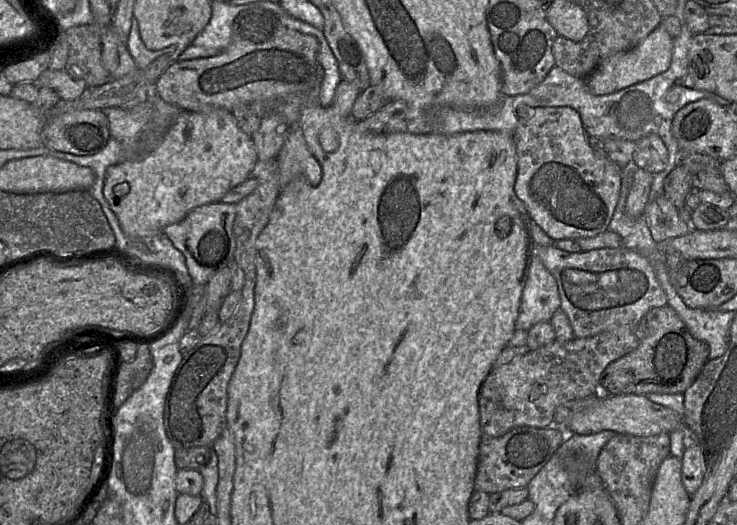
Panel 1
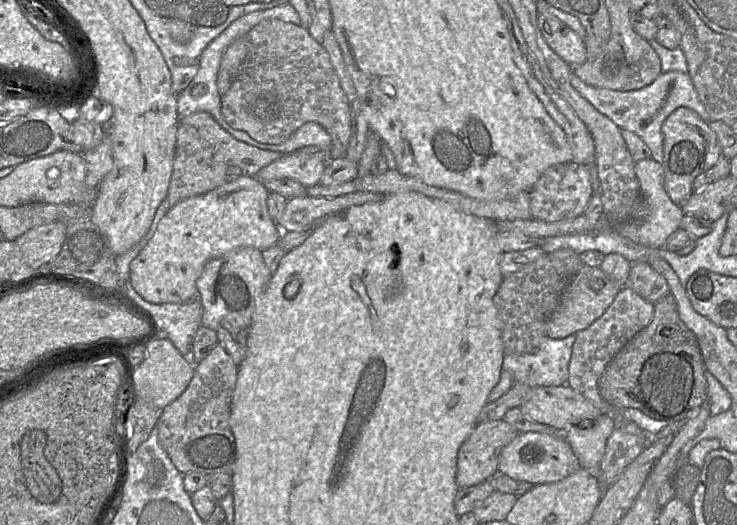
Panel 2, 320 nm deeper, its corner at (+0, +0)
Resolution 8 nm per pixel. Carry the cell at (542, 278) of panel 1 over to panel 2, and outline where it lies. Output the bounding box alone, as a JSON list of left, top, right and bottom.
[502,335,575,386]

